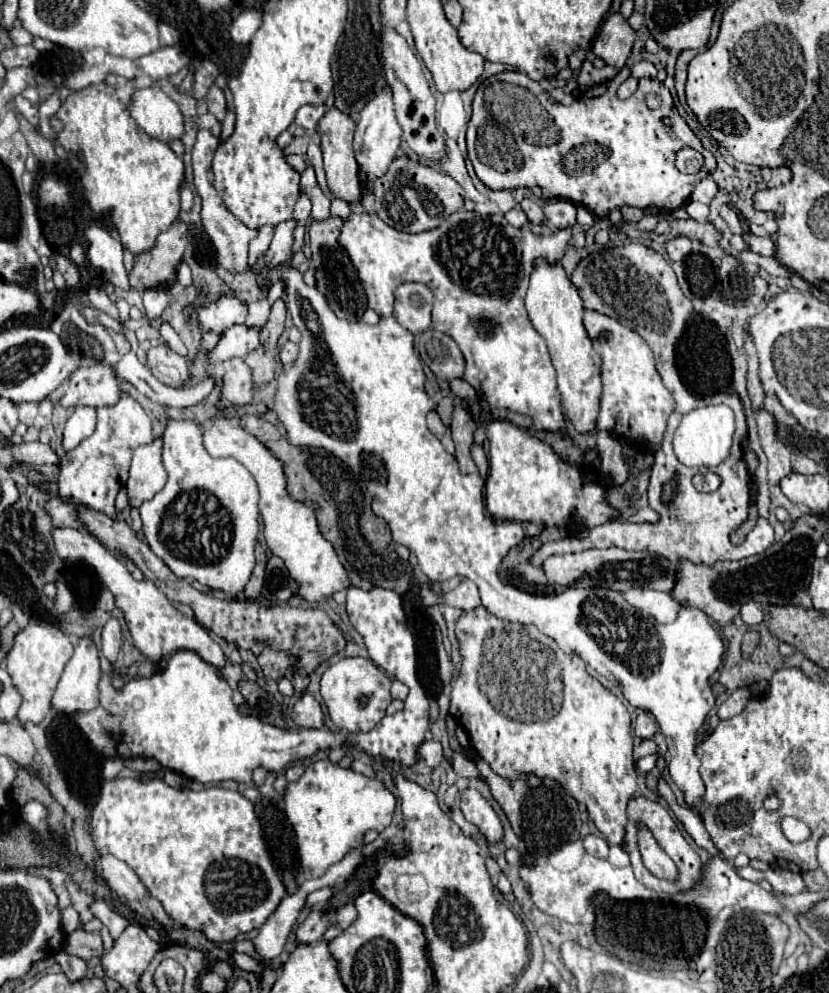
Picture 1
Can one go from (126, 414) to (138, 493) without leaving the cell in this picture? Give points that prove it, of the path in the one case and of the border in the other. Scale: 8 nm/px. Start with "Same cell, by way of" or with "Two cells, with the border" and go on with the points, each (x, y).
Two cells, with the border (126, 485), (128, 480), (128, 473), (131, 467), (133, 452), (140, 445), (150, 444), (154, 440), (156, 434)

